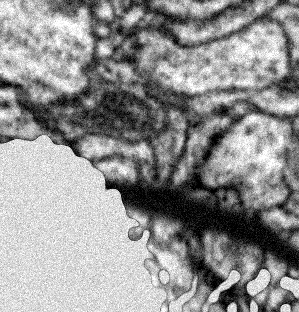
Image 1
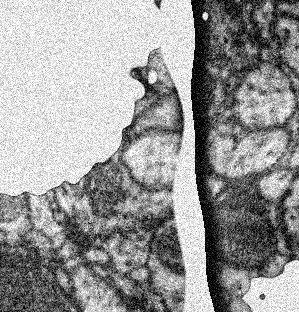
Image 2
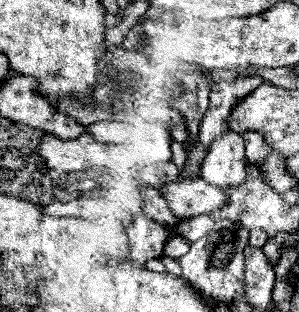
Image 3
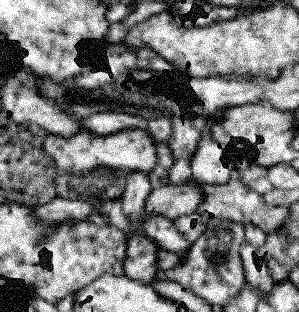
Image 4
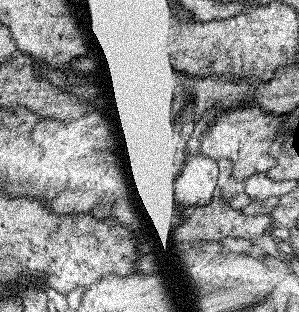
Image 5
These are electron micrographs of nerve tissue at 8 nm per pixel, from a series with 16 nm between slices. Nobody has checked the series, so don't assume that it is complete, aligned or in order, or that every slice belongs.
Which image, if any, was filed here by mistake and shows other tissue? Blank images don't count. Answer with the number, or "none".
2

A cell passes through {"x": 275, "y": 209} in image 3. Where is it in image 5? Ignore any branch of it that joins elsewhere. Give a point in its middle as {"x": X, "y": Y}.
{"x": 214, "y": 221}

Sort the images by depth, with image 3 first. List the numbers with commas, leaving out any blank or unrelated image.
3, 1, 5, 4

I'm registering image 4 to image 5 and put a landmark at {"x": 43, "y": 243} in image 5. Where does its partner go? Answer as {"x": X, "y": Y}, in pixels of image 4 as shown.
{"x": 31, "y": 252}

